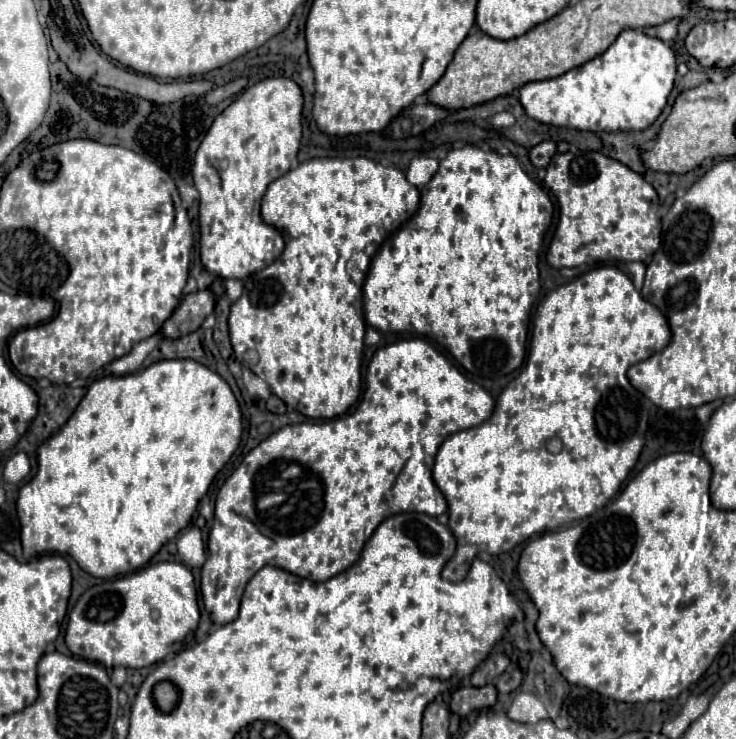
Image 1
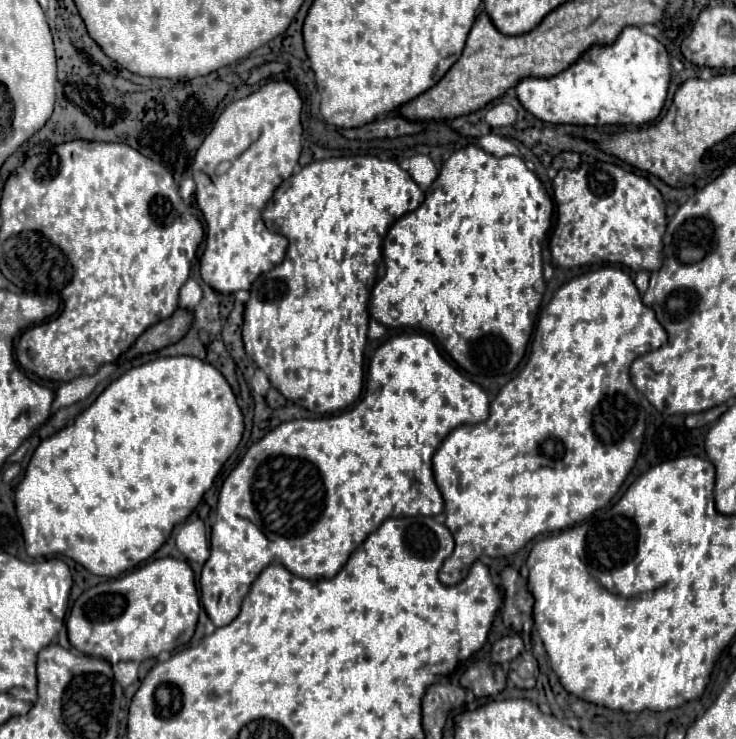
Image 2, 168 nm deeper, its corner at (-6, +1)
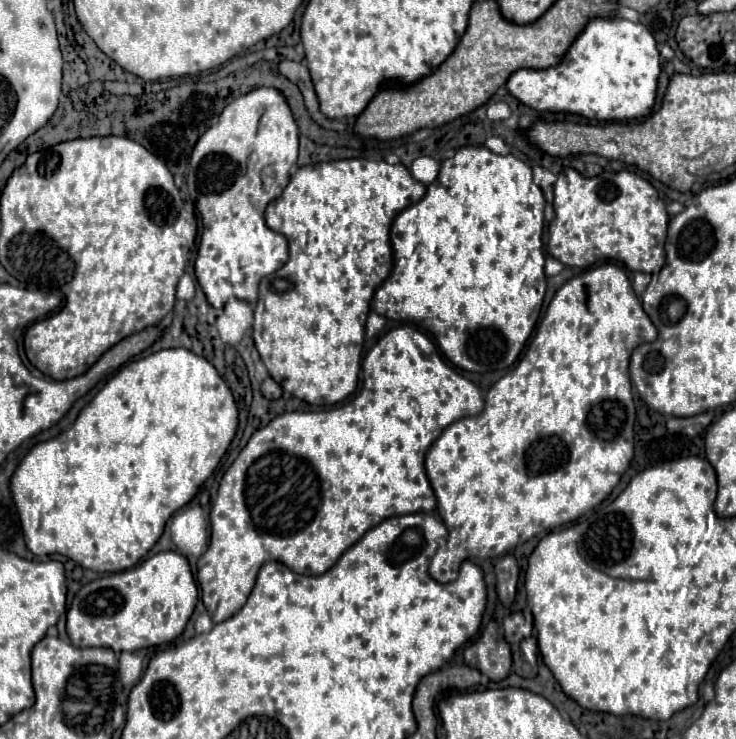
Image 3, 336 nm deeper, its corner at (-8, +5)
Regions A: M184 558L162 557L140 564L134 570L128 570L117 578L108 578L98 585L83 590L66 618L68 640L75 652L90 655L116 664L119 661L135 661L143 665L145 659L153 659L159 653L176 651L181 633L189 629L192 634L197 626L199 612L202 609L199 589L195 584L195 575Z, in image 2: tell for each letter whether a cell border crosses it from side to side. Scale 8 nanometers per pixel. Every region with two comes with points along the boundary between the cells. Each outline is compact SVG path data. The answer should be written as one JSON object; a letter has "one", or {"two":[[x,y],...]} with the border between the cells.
{"A":"one"}

